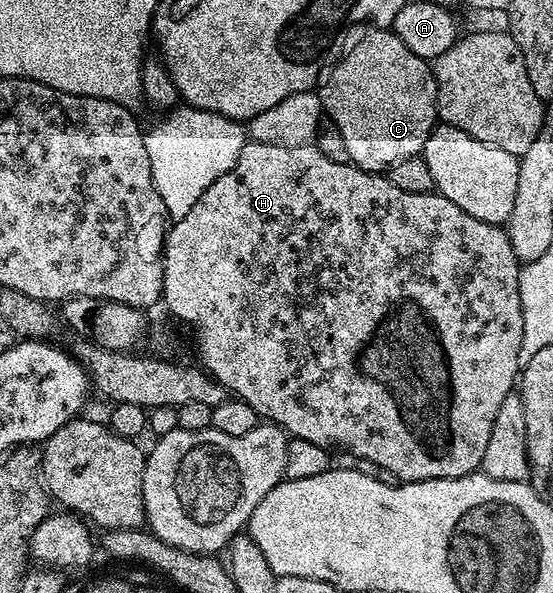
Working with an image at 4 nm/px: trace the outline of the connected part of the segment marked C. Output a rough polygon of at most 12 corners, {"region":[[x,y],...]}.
{"region":[[367,29],[319,80],[363,171],[421,154],[436,73]]}

